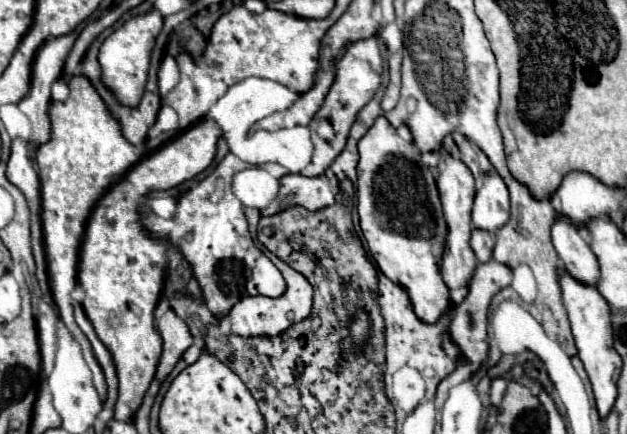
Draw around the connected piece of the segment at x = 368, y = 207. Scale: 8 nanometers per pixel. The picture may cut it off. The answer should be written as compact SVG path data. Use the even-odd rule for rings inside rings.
M383 116L359 140L359 156L357 212L367 248L379 270L407 290L415 314L423 322L435 324L449 308L449 288L441 278L447 222L435 178L429 166L423 164L417 146L403 140Z

